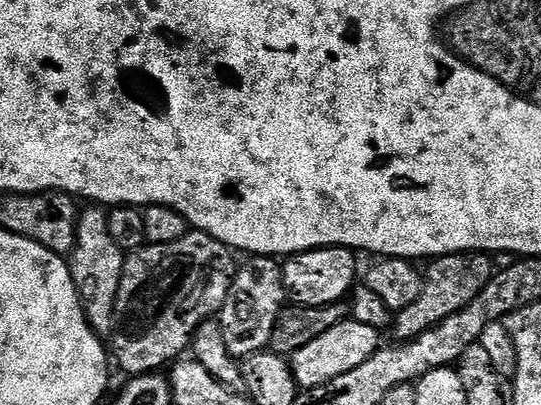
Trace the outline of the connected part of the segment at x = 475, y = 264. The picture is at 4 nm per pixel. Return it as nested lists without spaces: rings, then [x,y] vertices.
[[[467,252],[465,254],[446,254],[443,258],[433,259],[430,267],[425,267],[420,297],[408,308],[397,311],[392,318],[392,334],[398,342],[409,342],[410,339],[428,332],[436,324],[448,320],[460,308],[472,304],[476,296],[488,284],[496,272],[496,266],[490,263],[491,255],[486,252]]]

